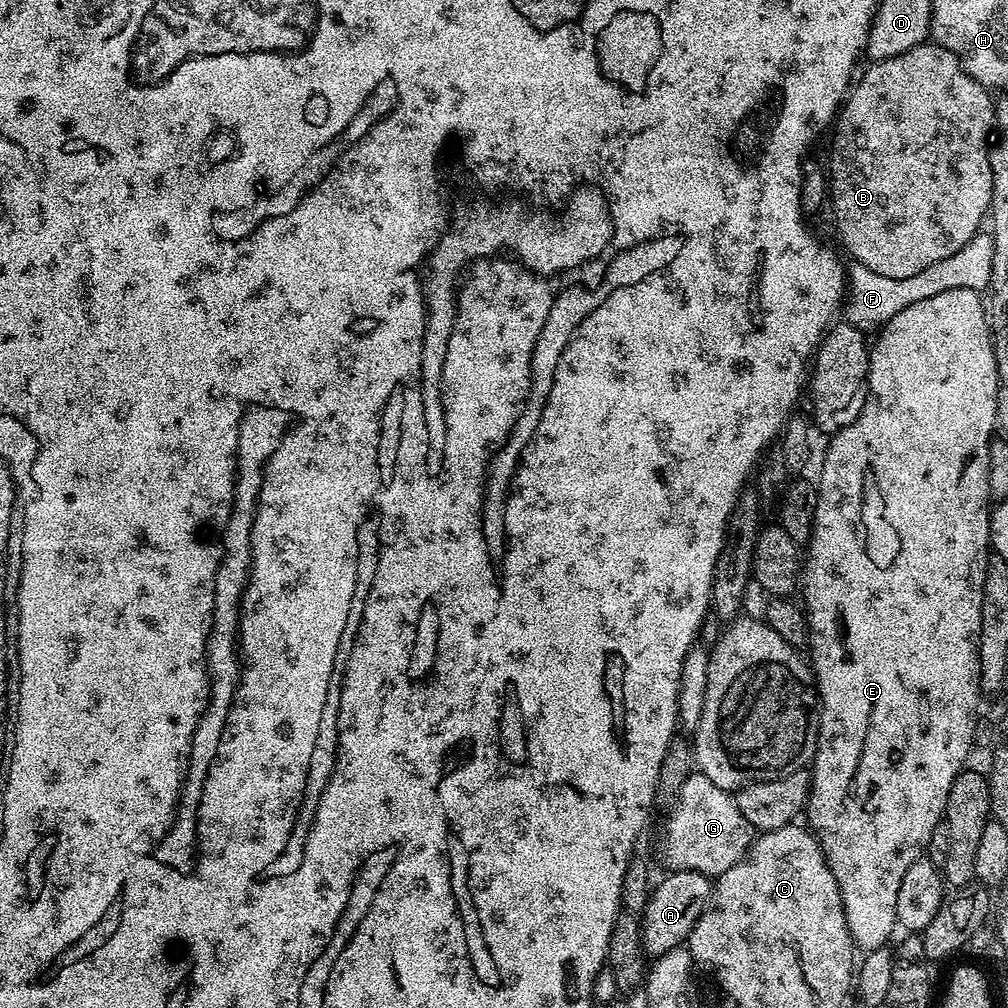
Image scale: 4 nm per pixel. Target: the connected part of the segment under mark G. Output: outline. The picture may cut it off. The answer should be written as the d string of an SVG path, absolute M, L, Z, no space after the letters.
M699 774L686 778L672 805L674 805L672 813L664 824L664 860L669 864L667 866L669 869L678 872L682 870L702 872L709 878L715 878L730 870L730 866L734 866L748 855L754 839L754 830L750 822L746 822L742 810L738 810L735 799L725 789L714 786L710 778Z

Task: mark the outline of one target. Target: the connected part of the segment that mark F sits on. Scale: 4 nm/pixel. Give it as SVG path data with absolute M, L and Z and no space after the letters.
M977 234L966 242L966 246L962 246L962 250L950 254L950 258L934 262L934 266L926 266L922 274L914 274L910 278L885 278L882 274L874 274L874 270L866 270L866 266L852 262L846 268L846 320L859 332L872 334L890 322L898 310L906 310L906 306L914 306L914 302L922 302L922 298L934 298L934 294L942 294L942 290L955 288L980 292L987 289L991 282L992 238L988 234Z

